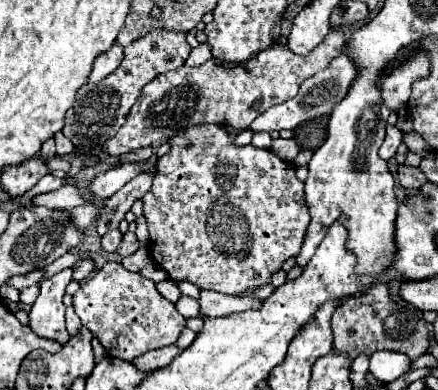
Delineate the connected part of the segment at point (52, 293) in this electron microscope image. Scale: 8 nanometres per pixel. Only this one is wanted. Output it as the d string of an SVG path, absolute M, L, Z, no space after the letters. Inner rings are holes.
M66 268L52 278L40 282L40 294L30 308L30 328L42 336L64 344L70 336L64 324L64 290L72 280L72 268Z

